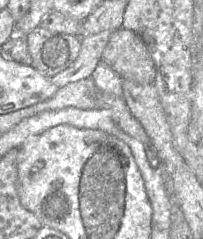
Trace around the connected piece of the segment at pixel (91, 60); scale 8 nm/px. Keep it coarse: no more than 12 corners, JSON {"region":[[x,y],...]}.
{"region":[[112,33],[81,38],[75,62],[50,78],[61,89],[90,77]]}

